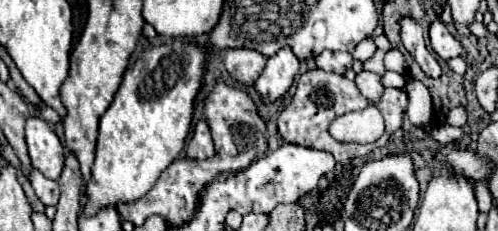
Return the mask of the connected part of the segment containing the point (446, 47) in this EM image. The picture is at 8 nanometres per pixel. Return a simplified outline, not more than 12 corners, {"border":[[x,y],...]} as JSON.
{"border":[[441,20],[429,28],[431,48],[443,58],[463,54],[461,42]]}

